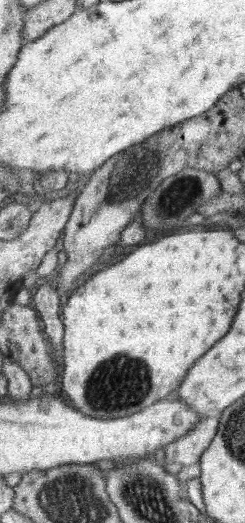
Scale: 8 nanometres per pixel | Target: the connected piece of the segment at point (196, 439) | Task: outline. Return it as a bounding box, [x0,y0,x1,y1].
[164,417,220,470]

